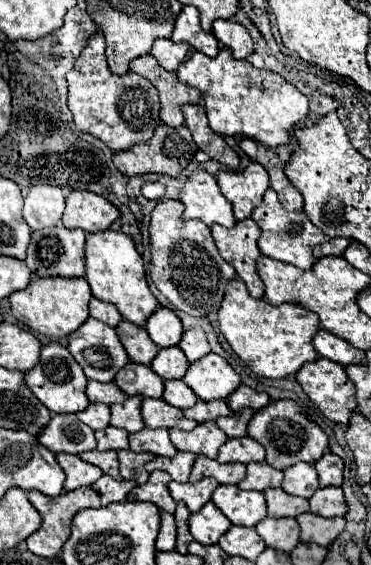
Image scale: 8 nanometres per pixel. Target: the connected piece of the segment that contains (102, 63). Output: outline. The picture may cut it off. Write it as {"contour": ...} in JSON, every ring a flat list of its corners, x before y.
{"contour":[[93,34,87,40,87,46,83,48,81,56,75,60,73,70,67,74,67,82,69,82,67,104,69,104,69,110,73,112,73,120,75,120,77,130,87,132,87,134,103,140,113,152,127,150,137,142,147,142,153,136,153,130,161,124,161,120,159,120,159,96,157,96,155,86,149,80,145,80,143,76,135,74,133,70,129,70,123,76,113,74,107,66,107,60,105,60,105,38,103,38,103,34]]}

